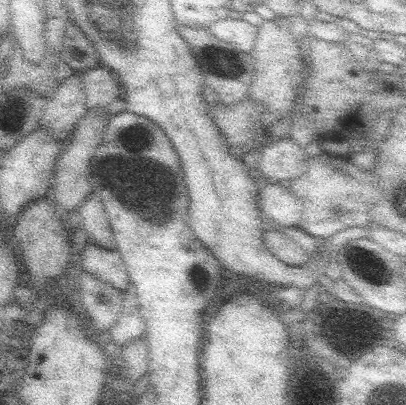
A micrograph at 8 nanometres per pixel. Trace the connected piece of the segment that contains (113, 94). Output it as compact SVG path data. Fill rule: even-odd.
M100 63L97 67L81 72L87 94L87 107L104 108L122 95L120 78L109 66Z

